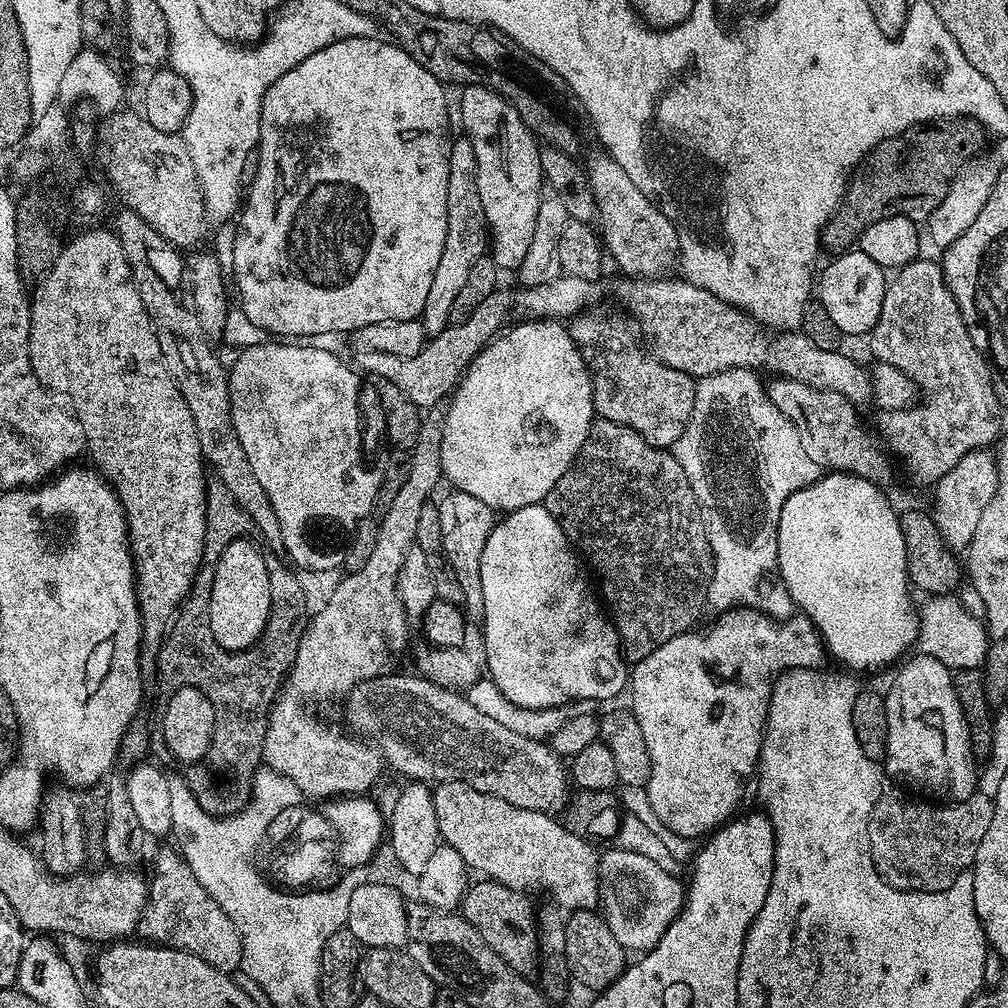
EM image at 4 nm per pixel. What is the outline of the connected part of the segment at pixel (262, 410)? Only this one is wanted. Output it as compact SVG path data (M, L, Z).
M267 342L249 348L239 349L235 353L236 361L230 364L227 369L228 393L230 394L230 406L232 407L232 417L234 418L234 430L238 430L238 442L242 442L242 450L246 450L246 459L250 461L250 470L254 470L254 475L258 478L258 483L262 485L262 490L266 490L266 498L270 498L270 506L274 506L274 514L278 514L278 522L282 530L282 548L288 551L288 556L300 568L305 568L308 572L328 572L332 567L337 567L338 560L324 553L323 547L306 546L306 539L302 538L302 530L305 529L305 521L317 514L324 516L339 517L343 526L352 526L365 519L369 515L375 504L378 504L378 493L380 491L380 481L373 477L362 466L359 459L357 443L357 399L362 394L360 388L361 377L357 369L351 363L339 360L328 348L311 348L308 342Z

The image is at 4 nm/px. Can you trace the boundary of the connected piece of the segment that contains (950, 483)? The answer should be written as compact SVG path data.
M981 450L966 454L954 470L950 470L934 485L936 491L936 508L934 519L944 545L951 548L953 553L963 553L974 538L974 530L978 530L978 522L982 519L982 510L990 506L990 498L998 490L1000 475L996 469L996 457L991 451Z

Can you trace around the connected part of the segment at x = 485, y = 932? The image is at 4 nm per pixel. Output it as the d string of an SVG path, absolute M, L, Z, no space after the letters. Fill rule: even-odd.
M487 878L477 881L464 893L464 901L459 906L464 920L482 934L486 946L490 946L490 950L502 957L515 972L535 973L538 968L538 916L536 920L531 902L524 897L527 895Z

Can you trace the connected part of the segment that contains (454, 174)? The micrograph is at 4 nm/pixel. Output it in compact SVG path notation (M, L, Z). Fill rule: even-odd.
M467 138L459 139L453 139L448 150L450 174L446 178L446 246L442 246L442 259L434 269L434 282L430 282L426 306L418 317L429 337L437 336L443 328L449 327L450 306L454 306L454 298L461 292L470 274L470 266L485 259L490 248L488 219L486 210L482 210L482 197L478 194L478 162L474 162L474 146L470 146Z

